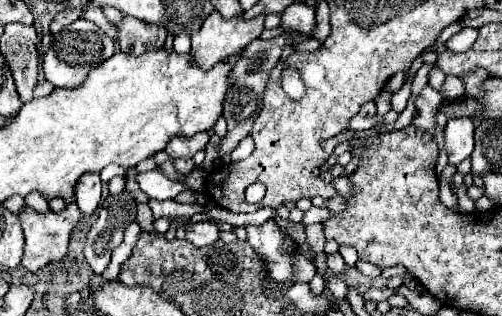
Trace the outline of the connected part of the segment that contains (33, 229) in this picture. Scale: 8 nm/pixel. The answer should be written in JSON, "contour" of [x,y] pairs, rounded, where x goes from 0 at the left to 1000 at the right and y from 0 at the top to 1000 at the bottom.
{"contour":[[[151,639],[131,646],[131,658],[124,671],[104,671],[96,665],[92,677],[76,677],[68,671],[60,652],[48,652],[48,665],[36,677],[40,703],[44,703],[44,728],[52,747],[52,778],[48,778],[48,810],[44,810],[44,842],[56,848],[60,861],[72,861],[76,848],[88,848],[100,829],[116,829],[124,823],[124,810],[135,791],[135,766],[139,766],[139,734],[143,722],[155,709],[159,696],[159,665],[151,652]]]}

